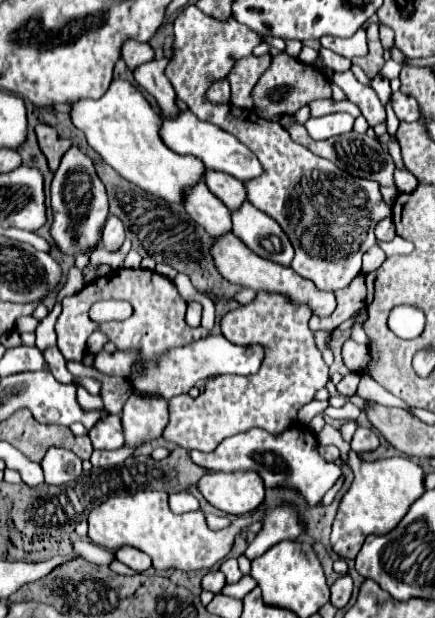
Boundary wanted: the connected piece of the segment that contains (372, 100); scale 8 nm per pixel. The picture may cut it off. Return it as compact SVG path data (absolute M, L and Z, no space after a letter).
M344 71L344 73L334 73L332 75L332 81L346 93L346 97L356 103L362 111L362 115L368 119L368 125L374 127L378 123L382 123L386 119L386 111L384 111L384 105L380 103L378 95L374 93L372 87L366 87L362 85L354 75L352 71Z

